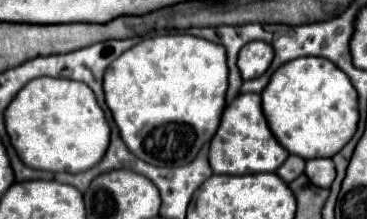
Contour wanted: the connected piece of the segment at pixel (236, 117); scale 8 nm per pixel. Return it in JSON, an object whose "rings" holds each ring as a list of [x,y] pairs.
{"rings":[[[241,93],[229,103],[223,111],[221,125],[211,139],[209,145],[209,163],[213,173],[227,173],[227,175],[243,175],[243,173],[271,173],[283,165],[287,159],[287,151],[279,147],[277,139],[271,135],[263,109],[261,97],[257,93]]]}

